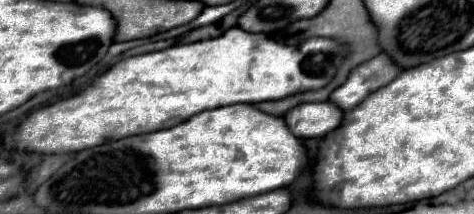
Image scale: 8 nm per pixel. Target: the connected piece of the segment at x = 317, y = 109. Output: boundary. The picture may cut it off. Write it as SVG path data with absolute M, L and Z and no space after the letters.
M319 102L319 104L299 104L291 108L283 118L289 130L299 138L321 138L337 124L341 124L343 112L331 104L331 102Z

